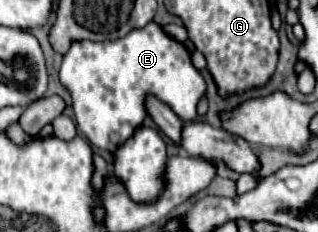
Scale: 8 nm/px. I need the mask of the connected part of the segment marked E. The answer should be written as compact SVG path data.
M149 22L145 28L135 28L127 36L113 42L91 42L91 40L73 42L71 50L63 56L59 80L71 94L73 100L71 106L75 112L77 128L87 136L87 140L93 146L109 152L115 152L115 148L119 148L123 140L129 140L135 134L135 128L143 126L143 120L147 118L147 106L145 106L147 96L159 98L163 104L171 106L173 112L183 122L191 122L197 118L195 108L199 98L205 94L205 80L191 64L185 46L175 38L171 38L169 34L165 34L165 30L155 22Z

